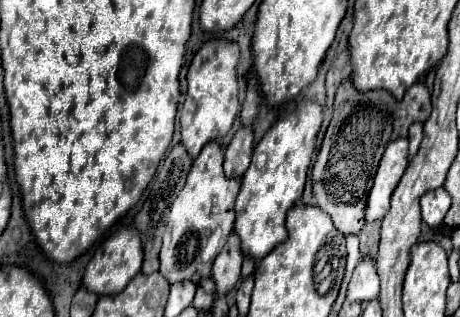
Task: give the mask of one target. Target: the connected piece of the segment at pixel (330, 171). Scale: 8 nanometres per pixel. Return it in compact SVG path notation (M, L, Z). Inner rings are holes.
M352 78L344 80L338 86L334 100L334 116L314 162L312 186L316 204L332 218L334 226L338 226L342 234L356 234L364 226L362 210L366 194L372 186L372 178L378 170L378 162L388 142L406 138L410 124L426 122L428 116L430 90L422 82L410 86L400 102L388 90L360 92L354 88Z

